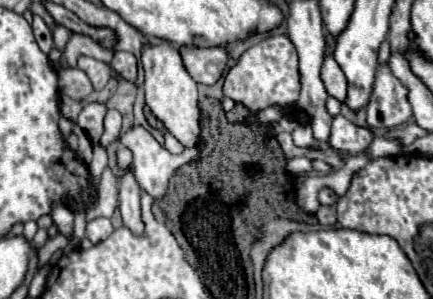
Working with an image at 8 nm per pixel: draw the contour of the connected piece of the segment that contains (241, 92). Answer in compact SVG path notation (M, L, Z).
M276 34L256 46L248 48L240 62L228 70L224 76L224 94L234 102L242 102L250 110L262 110L272 104L292 104L298 100L300 74L298 74L298 54L288 36Z

